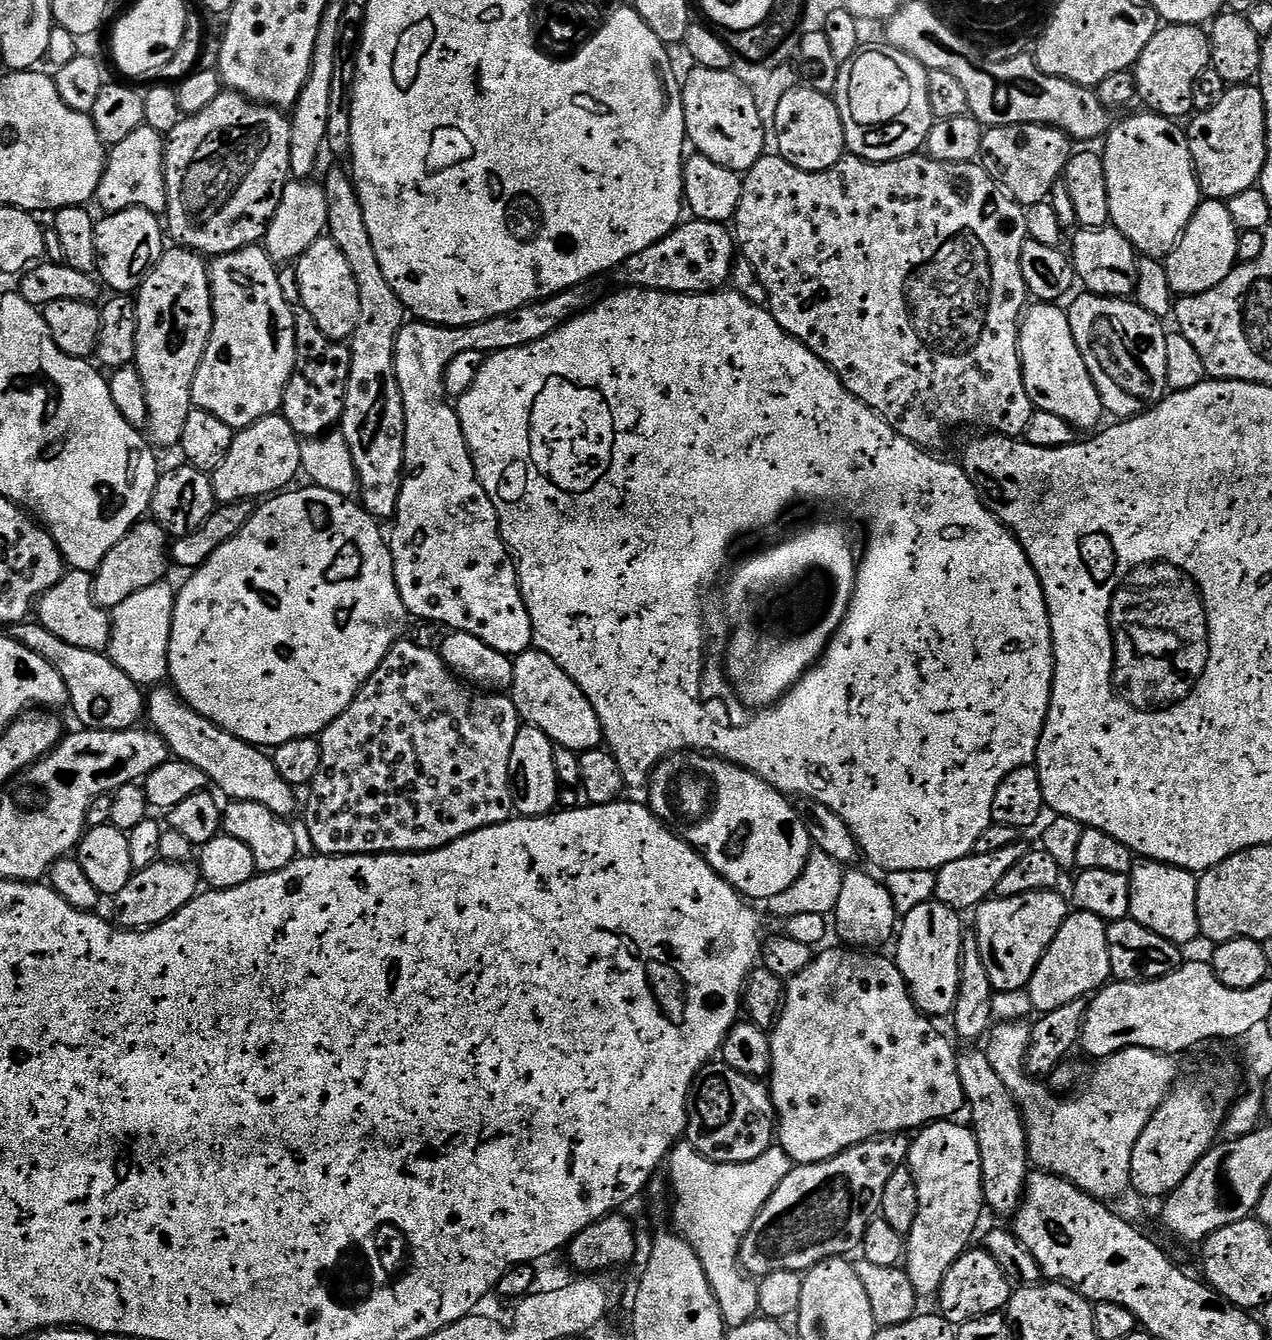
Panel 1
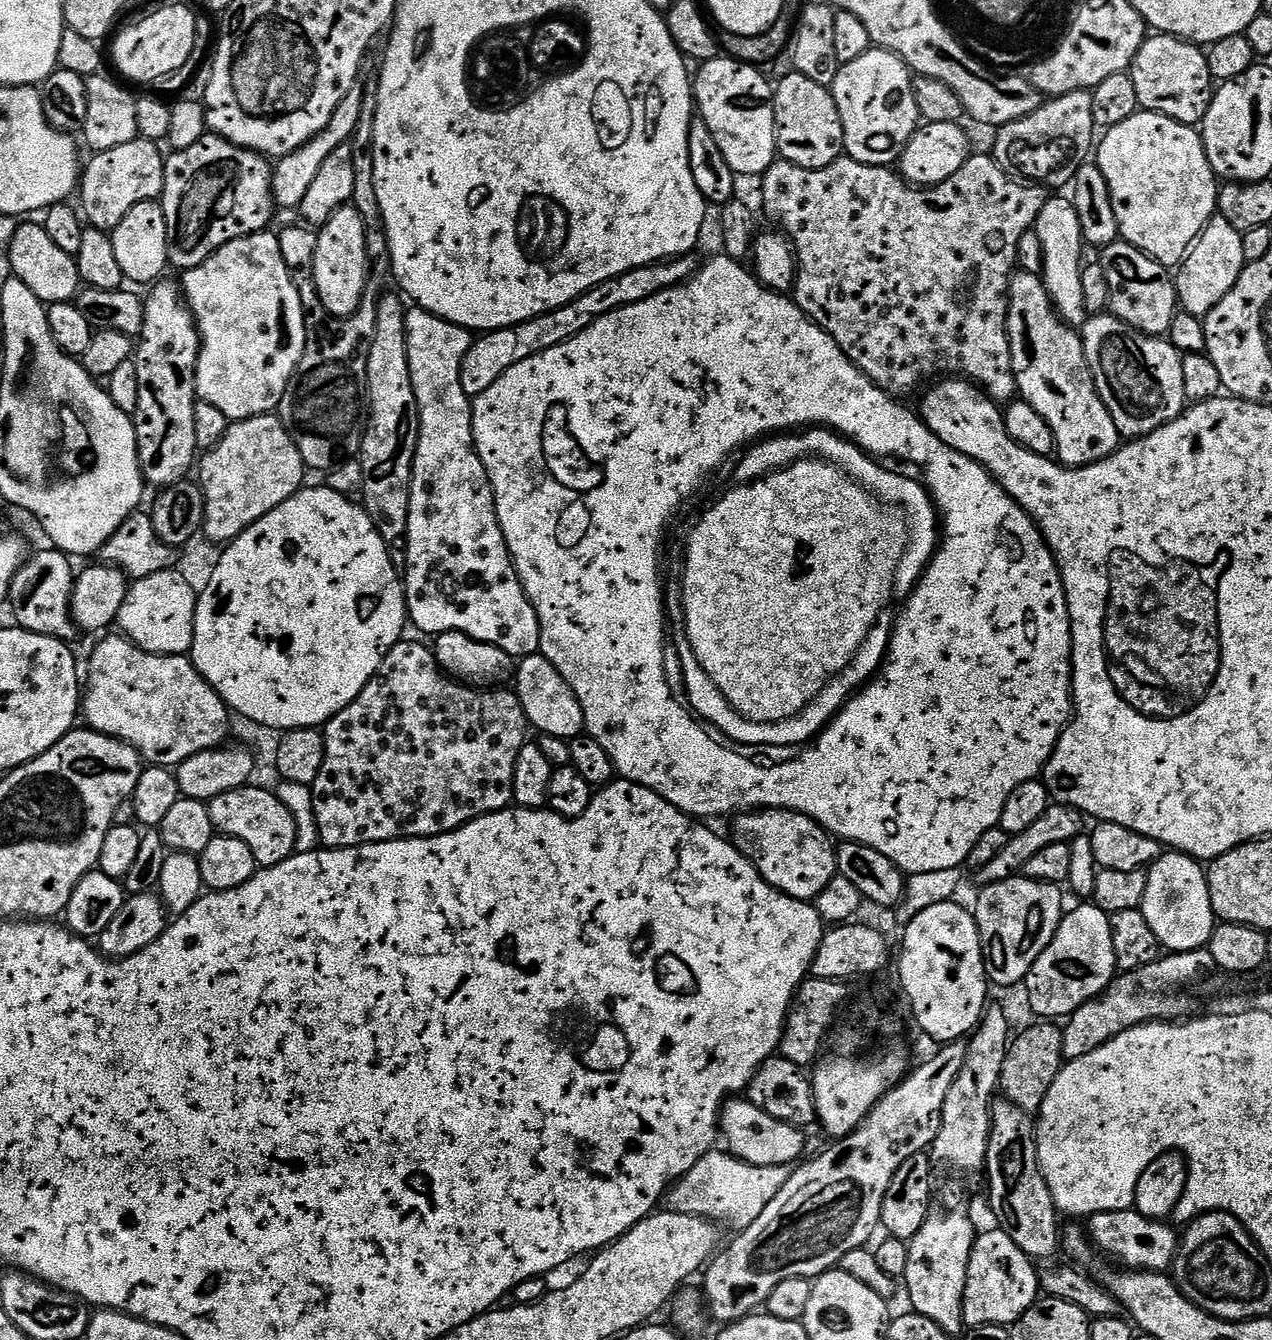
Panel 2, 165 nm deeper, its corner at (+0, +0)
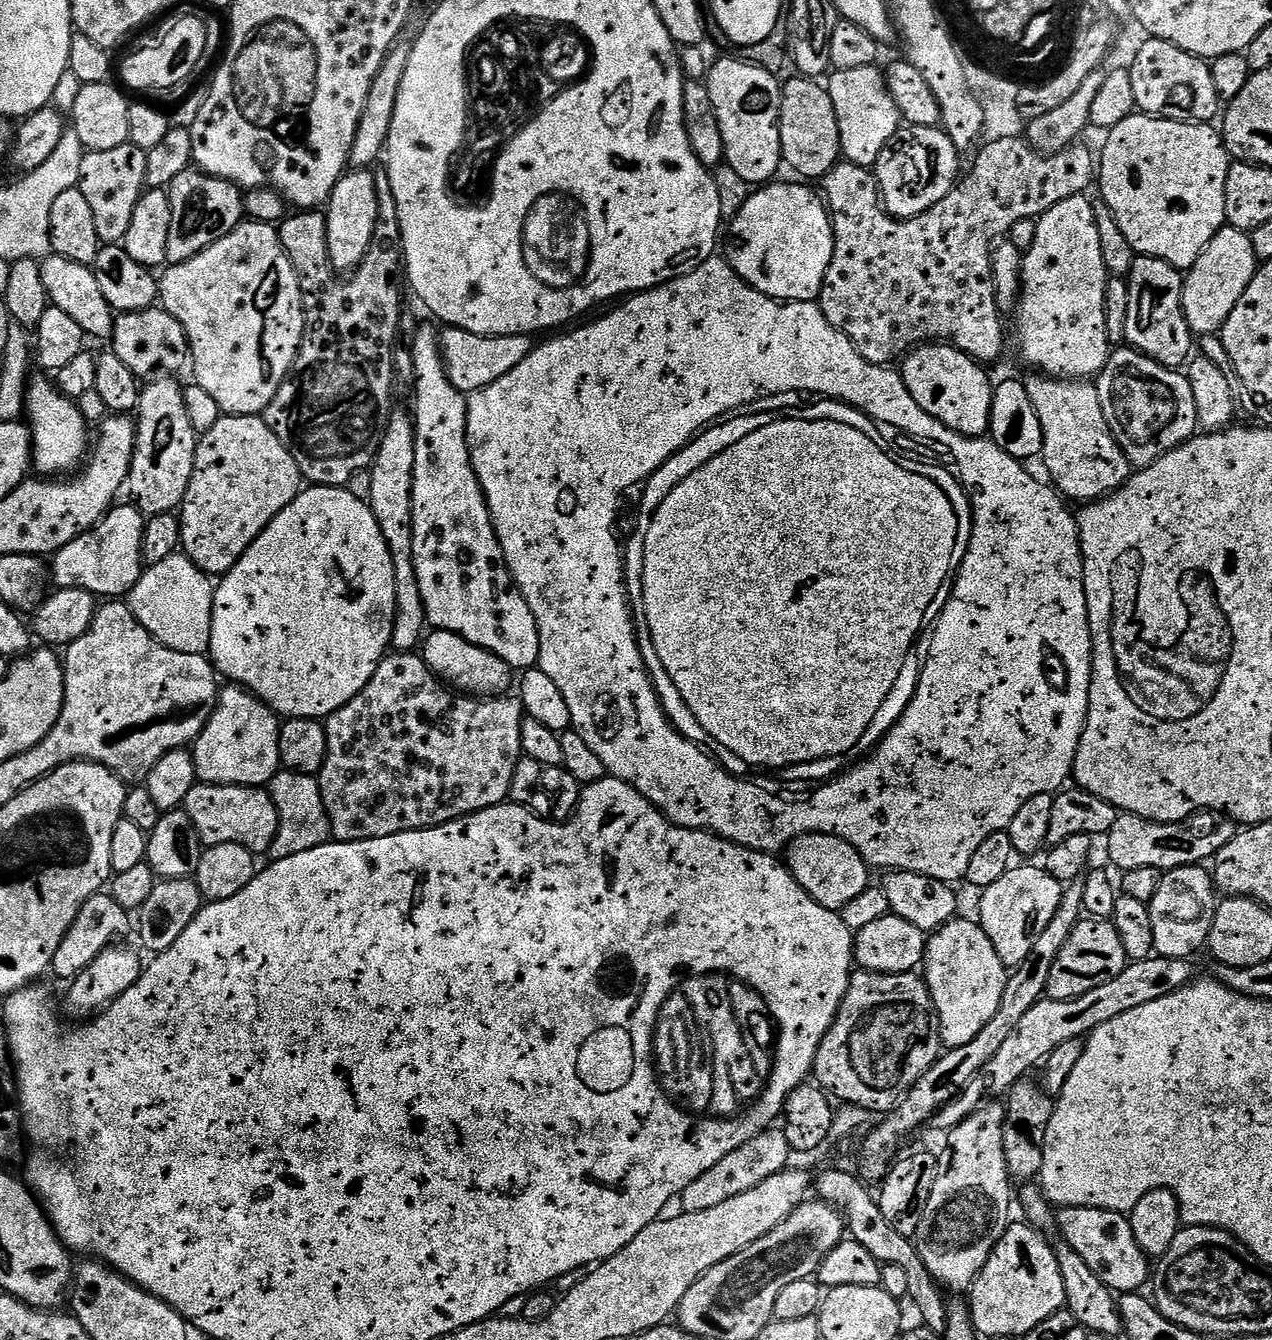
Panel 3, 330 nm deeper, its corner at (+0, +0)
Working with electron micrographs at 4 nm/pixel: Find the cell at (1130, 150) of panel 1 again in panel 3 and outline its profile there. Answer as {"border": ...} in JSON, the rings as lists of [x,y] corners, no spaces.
{"border":[[[1134,114],[1107,133],[1104,153],[1098,156],[1099,199],[1114,214],[1126,242],[1142,256],[1164,260],[1171,268],[1187,270],[1198,262],[1202,250],[1226,224],[1226,174],[1230,155],[1224,137],[1211,123],[1161,120],[1159,116]]]}

